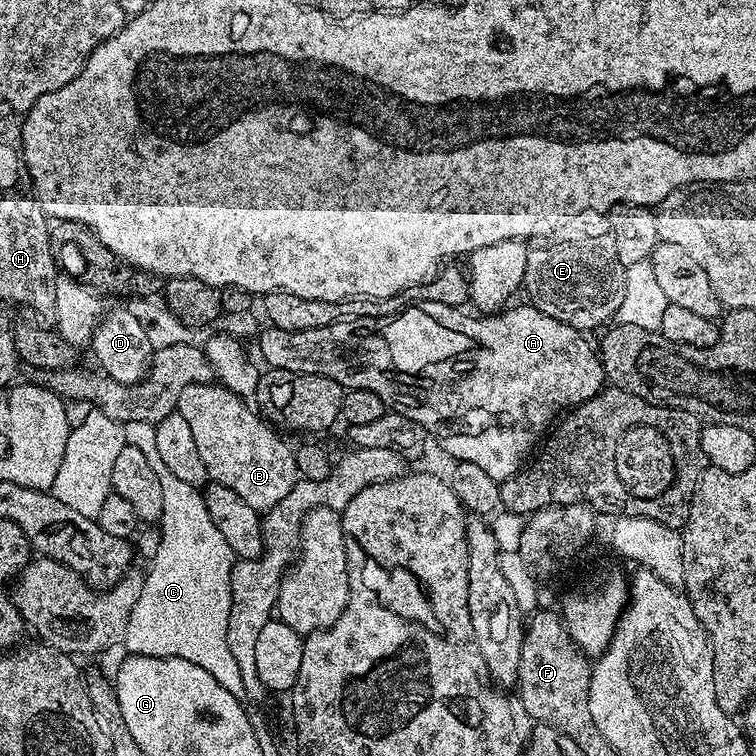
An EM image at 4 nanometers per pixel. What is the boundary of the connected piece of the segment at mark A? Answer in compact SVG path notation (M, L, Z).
M423 302L422 306L412 306L416 308L405 307L391 318L381 315L356 316L353 320L341 318L335 320L330 326L318 326L318 330L291 332L268 326L259 333L258 342L260 342L261 354L268 359L266 362L268 368L301 372L307 376L325 376L338 382L346 390L354 388L370 390L370 394L378 394L378 398L382 398L385 409L406 415L420 423L425 428L427 435L433 441L436 439L453 456L451 458L453 461L474 462L481 470L486 470L486 474L490 474L490 478L502 481L510 479L513 474L525 467L526 461L533 455L534 449L537 447L536 439L540 435L543 437L549 431L550 425L561 413L575 408L584 400L594 398L606 384L604 367L600 364L599 355L594 351L593 345L592 348L588 345L588 340L584 337L587 335L581 329L566 326L562 322L558 322L558 318L550 318L550 314L542 314L542 310L532 307L531 303L523 303L517 308L505 307L495 314L467 316L463 307L451 308L442 302Z

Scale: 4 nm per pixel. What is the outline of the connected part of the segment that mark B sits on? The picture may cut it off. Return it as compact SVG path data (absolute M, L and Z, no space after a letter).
M219 382L191 384L178 394L176 411L186 418L194 434L198 458L202 458L211 483L234 490L242 502L261 514L290 494L298 479L293 445L288 445L245 397L236 396Z

